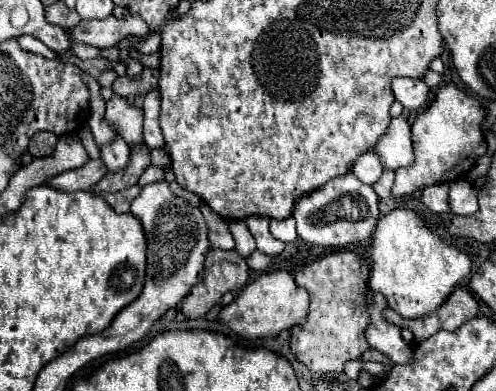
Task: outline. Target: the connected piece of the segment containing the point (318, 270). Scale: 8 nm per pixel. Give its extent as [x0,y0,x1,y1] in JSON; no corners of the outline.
[290,252,370,372]

